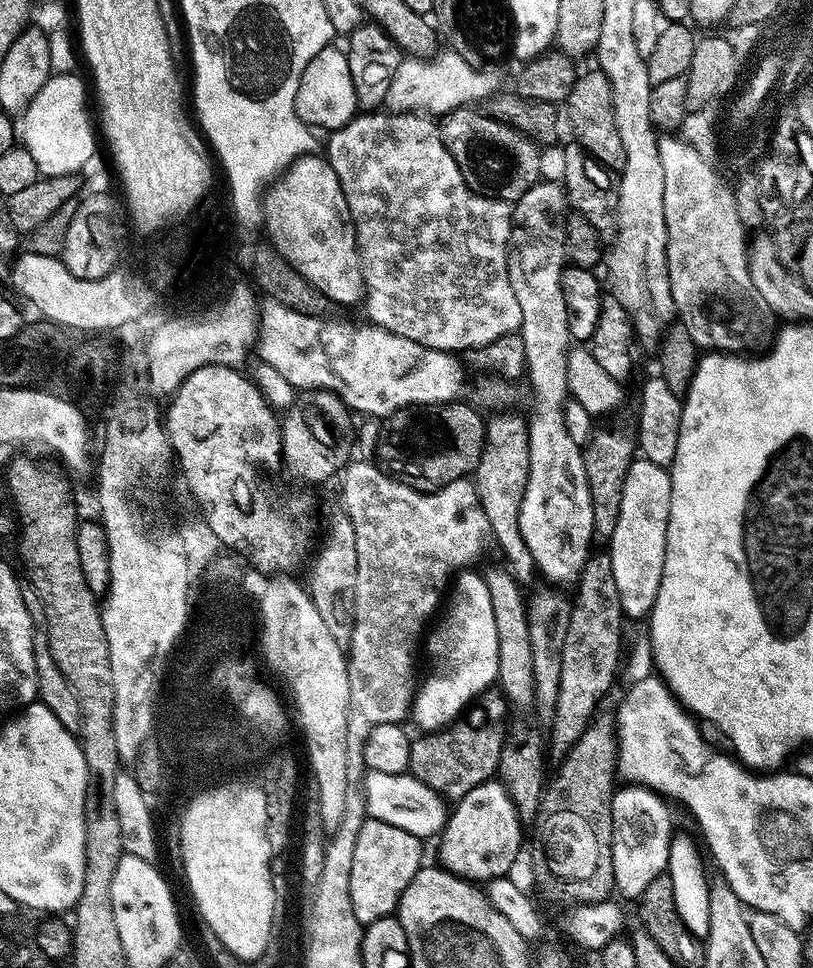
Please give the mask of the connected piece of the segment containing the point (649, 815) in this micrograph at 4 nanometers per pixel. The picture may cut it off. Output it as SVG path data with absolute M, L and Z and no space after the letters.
M620 786L612 793L612 857L615 891L638 898L668 867L668 855L674 839L669 801L660 793L643 786Z

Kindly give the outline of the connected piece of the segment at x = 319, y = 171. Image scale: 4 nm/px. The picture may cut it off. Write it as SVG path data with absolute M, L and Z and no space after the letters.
M309 154L297 160L275 181L266 196L263 223L272 235L271 247L290 266L300 271L314 285L317 293L327 296L333 305L356 304L365 299L364 265L360 263L360 249L356 247L356 229L352 227L348 203L342 194L338 176L323 155Z

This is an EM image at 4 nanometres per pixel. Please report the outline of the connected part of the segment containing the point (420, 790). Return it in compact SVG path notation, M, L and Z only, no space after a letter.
M371 770L365 771L365 773L365 806L363 805L363 807L366 809L367 815L371 817L371 819L390 822L390 826L398 826L398 830L406 830L410 834L421 838L427 838L427 836L432 836L432 838L439 837L440 833L444 830L444 825L448 823L448 813L450 811L445 797L410 774L382 774L381 772L374 772Z

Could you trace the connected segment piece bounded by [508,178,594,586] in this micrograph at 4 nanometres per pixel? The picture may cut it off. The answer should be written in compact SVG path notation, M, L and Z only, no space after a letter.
M547 178L541 179L530 190L526 190L526 194L522 194L522 198L515 201L512 209L512 243L508 253L508 273L510 274L511 285L514 286L514 294L518 297L518 306L522 306L522 322L520 323L520 337L524 343L526 350L526 362L528 363L526 369L526 380L532 383L532 396L536 399L536 409L532 412L532 420L527 421L528 425L528 449L530 450L530 458L528 459L528 481L526 482L526 490L522 494L522 506L518 514L518 526L522 530L522 538L526 544L526 550L532 556L532 562L537 573L540 572L549 580L549 585L554 584L568 584L571 585L580 577L580 571L583 569L584 563L587 562L590 549L593 547L592 543L592 527L594 526L594 512L591 510L590 487L587 485L586 471L583 466L583 454L581 445L568 434L568 427L564 421L564 414L566 411L564 399L569 399L569 391L567 386L567 368L566 356L570 349L570 337L568 334L568 323L566 322L566 298L562 294L562 278L564 277L564 269L567 254L567 224L570 217L570 205L568 202L568 195L564 193L563 183L557 182Z

